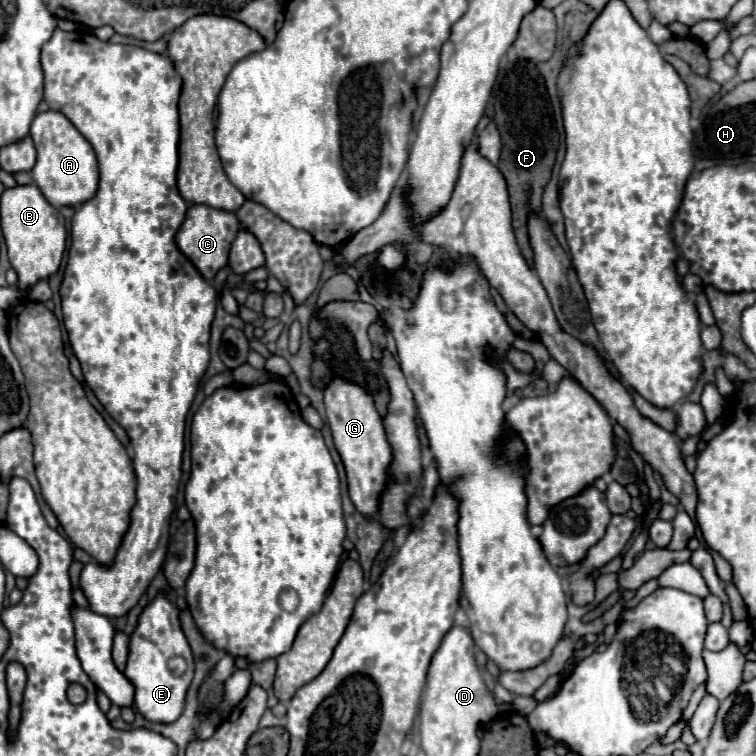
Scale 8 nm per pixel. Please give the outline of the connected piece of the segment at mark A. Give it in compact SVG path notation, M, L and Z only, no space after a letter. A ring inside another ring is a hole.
M56 110L40 112L32 120L30 138L38 152L36 166L32 168L32 178L54 208L78 206L96 194L98 164L94 148L62 112Z

